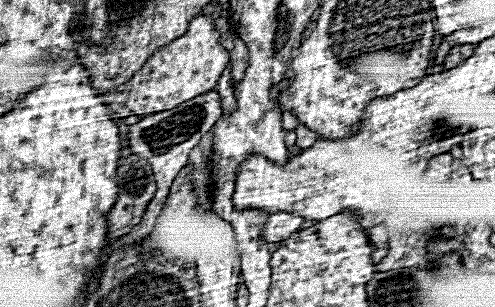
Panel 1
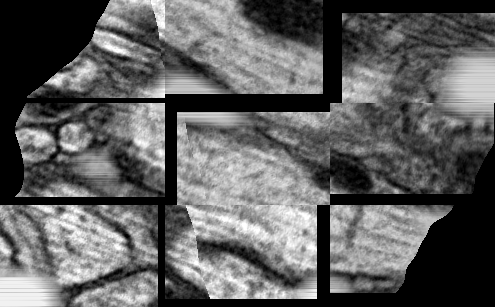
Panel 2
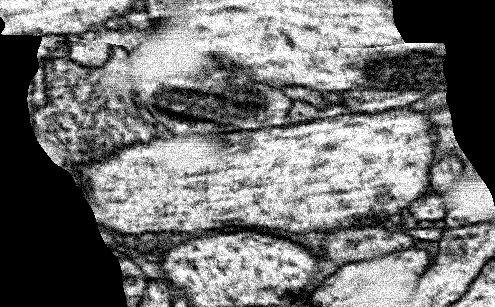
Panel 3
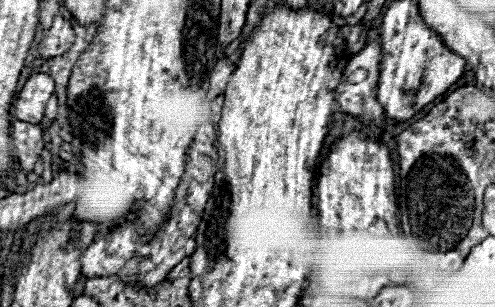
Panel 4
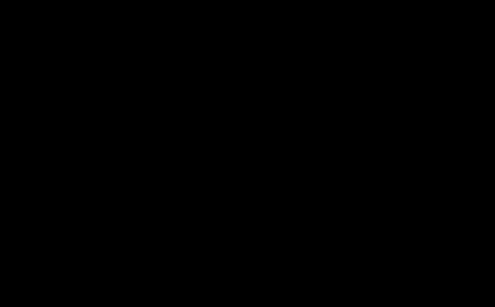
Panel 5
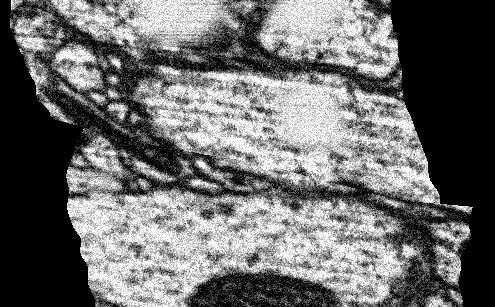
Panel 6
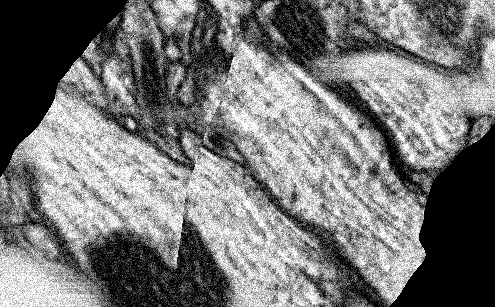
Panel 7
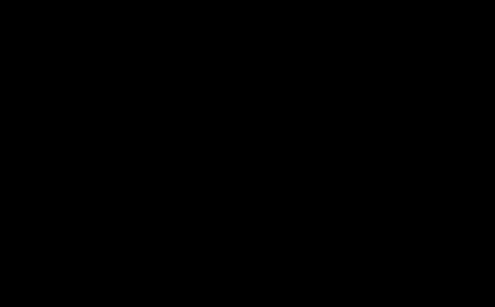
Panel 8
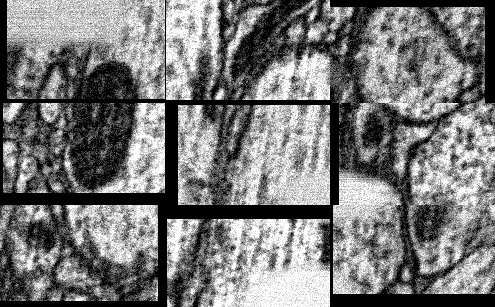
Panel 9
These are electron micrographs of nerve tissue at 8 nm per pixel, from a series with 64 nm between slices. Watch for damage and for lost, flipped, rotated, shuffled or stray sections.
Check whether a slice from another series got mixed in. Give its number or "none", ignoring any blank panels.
1

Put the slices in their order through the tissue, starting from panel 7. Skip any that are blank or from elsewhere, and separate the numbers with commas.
7, 6, 9, 2, 4, 3

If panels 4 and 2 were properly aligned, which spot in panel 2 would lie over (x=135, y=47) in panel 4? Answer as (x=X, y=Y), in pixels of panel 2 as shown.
(x=192, y=6)

